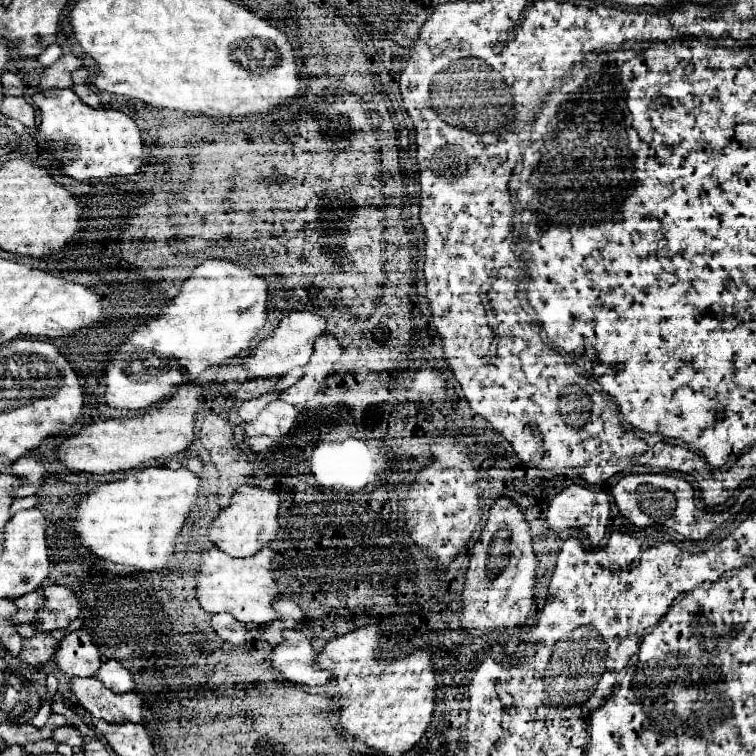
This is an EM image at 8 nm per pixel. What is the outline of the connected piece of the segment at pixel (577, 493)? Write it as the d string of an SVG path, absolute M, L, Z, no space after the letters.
M571 483L551 497L547 509L547 525L551 531L577 527L591 537L591 545L599 545L609 523L609 495L605 491L589 491Z

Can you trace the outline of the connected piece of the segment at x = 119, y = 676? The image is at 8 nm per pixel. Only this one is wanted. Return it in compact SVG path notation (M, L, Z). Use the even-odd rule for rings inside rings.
M103 657L101 661L103 661L101 669L97 671L95 677L101 679L107 689L111 689L113 693L127 693L127 691L135 689L133 675L127 667L123 667L119 661L107 659L107 657Z

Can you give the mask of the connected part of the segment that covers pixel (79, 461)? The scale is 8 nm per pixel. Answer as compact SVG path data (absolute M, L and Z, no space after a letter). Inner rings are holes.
M183 385L177 389L175 397L165 401L159 409L149 409L135 417L107 419L83 427L79 433L71 435L59 447L59 459L69 471L89 471L89 473L111 473L127 471L141 463L173 457L185 451L195 439L195 415L199 403L205 401L201 385Z

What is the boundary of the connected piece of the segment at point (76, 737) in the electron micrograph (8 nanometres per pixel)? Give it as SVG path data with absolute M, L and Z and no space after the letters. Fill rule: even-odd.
M63 725L63 727L55 729L53 739L59 741L59 743L67 743L69 747L81 747L81 741L83 741L79 729L73 727L73 725Z

